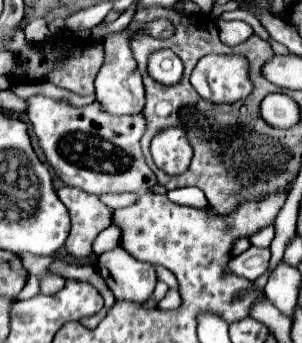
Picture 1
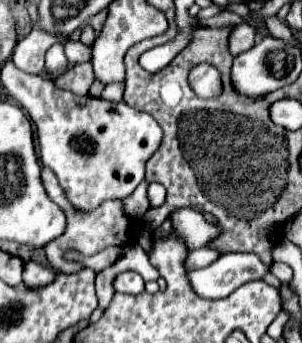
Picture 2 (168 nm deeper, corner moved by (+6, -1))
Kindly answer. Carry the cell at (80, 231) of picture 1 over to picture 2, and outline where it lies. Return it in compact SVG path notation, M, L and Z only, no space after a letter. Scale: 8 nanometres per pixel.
M42 168L42 184L46 188L46 194L50 196L50 200L54 200L66 214L68 218L68 226L66 226L66 232L58 238L54 238L54 242L46 244L46 258L50 262L50 266L56 270L56 272L64 272L64 274L70 274L70 272L78 272L82 268L82 264L76 264L76 262L70 262L64 258L64 254L68 250L76 250L80 252L82 256L92 256L96 254L98 250L106 248L106 246L122 246L122 242L128 242L130 238L130 232L136 228L136 222L126 218L124 210L122 210L122 202L120 200L106 200L102 206L90 210L90 212L82 212L82 210L76 210L70 200L66 198L64 190L60 188L58 184L58 178L54 176L54 172L50 168Z

